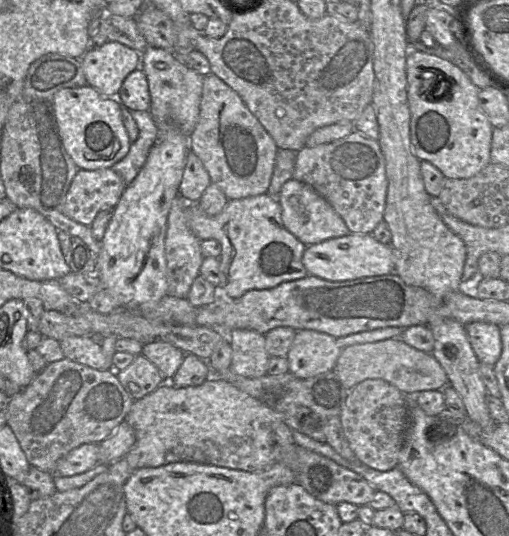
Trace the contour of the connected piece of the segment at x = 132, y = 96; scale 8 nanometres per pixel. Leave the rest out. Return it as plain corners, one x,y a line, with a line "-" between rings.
137,68
124,79
118,95
122,105
129,110
148,110
150,108
150,93
148,81
141,68

